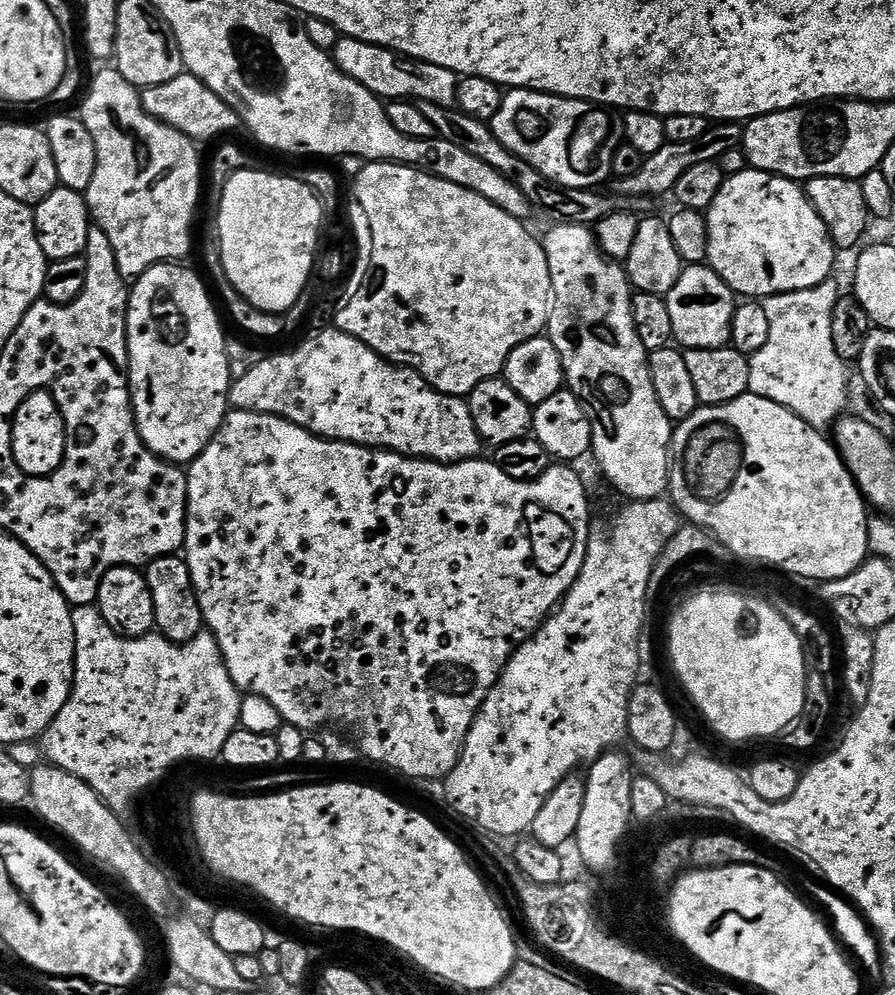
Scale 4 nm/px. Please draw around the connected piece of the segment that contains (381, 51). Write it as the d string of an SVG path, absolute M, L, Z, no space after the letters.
M349 36L343 37L336 43L334 59L341 72L354 78L354 82L366 86L366 90L370 90L385 102L411 98L416 102L425 100L441 104L444 108L453 107L456 103L458 77L456 73L442 66L434 66L430 62L421 60L411 60L408 56L393 52L391 48L367 44Z

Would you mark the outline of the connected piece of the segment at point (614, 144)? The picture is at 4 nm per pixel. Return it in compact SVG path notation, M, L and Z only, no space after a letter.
M513 88L504 92L502 106L490 122L492 133L518 158L530 162L546 178L558 182L567 188L601 187L604 179L612 176L614 150L622 143L622 124L612 116L607 107L594 104L591 100L571 100L565 96L551 96L549 92L532 92L529 88Z

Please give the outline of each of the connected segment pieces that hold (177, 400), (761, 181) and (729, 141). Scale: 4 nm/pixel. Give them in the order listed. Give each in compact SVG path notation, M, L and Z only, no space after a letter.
M179 263L155 264L130 288L128 297L128 389L132 392L132 413L142 442L169 464L187 466L199 458L202 450L223 426L230 405L228 391L232 375L226 354L226 331L208 297L209 285Z
M751 166L727 177L718 190L718 198L706 210L708 217L707 267L712 268L740 298L777 296L779 292L797 292L825 283L836 264L838 249L827 226L808 201L807 191L797 181L787 180Z
M720 122L710 126L702 138L694 138L694 142L678 142L677 144L664 144L658 154L644 157L642 170L638 174L630 174L630 178L616 180L614 192L617 196L642 196L645 198L657 198L673 191L682 174L690 170L690 166L698 166L698 162L719 161L726 150L737 147L742 140L742 128L736 122Z

